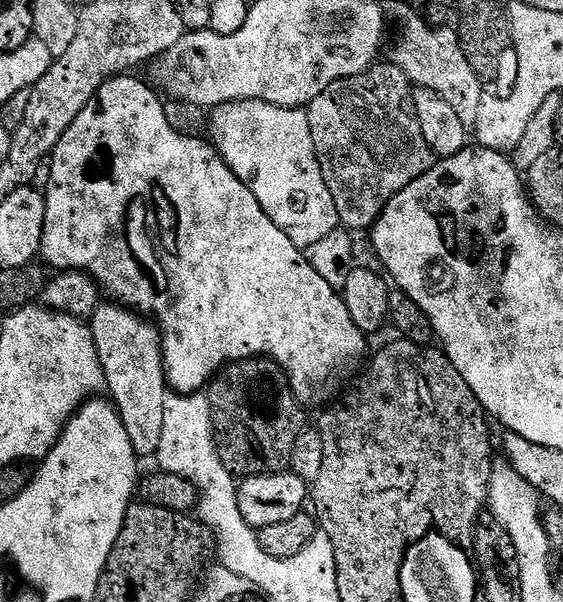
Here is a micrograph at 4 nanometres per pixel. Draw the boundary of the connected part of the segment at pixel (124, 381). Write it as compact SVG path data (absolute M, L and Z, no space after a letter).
M112 302L99 305L91 316L90 327L98 358L102 362L106 388L109 393L112 391L111 399L116 411L123 418L130 438L138 445L139 451L155 453L162 439L164 424L168 424L164 408L172 408L172 404L180 404L185 399L169 387L165 378L159 327L143 315Z

